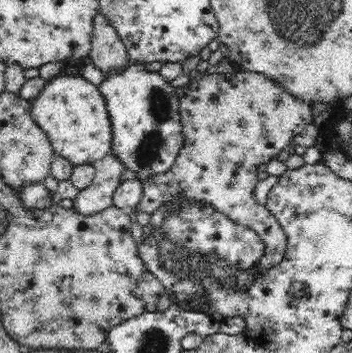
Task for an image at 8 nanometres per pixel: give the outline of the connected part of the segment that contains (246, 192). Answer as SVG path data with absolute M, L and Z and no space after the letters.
M241 70L230 80L222 74L197 76L186 86L176 88L175 96L179 101L183 144L169 170L151 176L144 183L139 210L153 214L185 190L181 198L191 198L195 203L182 205L172 215L183 213L190 205L205 205L234 223L252 228L265 242L265 266L257 268L271 270L273 264L285 258L288 242L279 221L265 205L255 201L257 167L277 159L281 150L311 124L314 120L311 105L287 95L265 76Z

